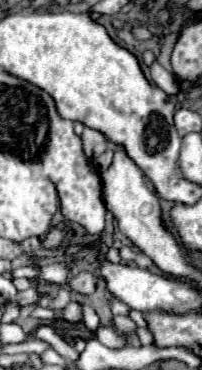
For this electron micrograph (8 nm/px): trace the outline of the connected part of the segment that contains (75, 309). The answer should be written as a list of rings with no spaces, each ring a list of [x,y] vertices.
[[[77,299],[69,301],[67,307],[59,313],[59,319],[67,321],[67,323],[71,323],[71,325],[79,325],[79,323],[83,323],[83,305],[81,305]]]

